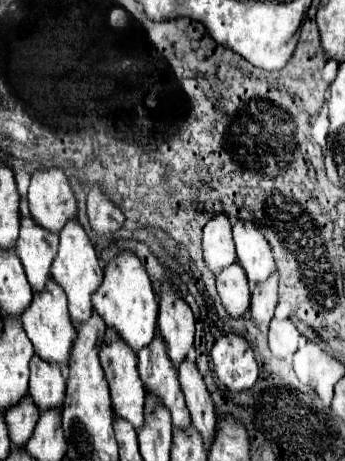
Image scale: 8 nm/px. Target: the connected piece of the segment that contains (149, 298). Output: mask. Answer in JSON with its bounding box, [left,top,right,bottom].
[92,250,158,352]

